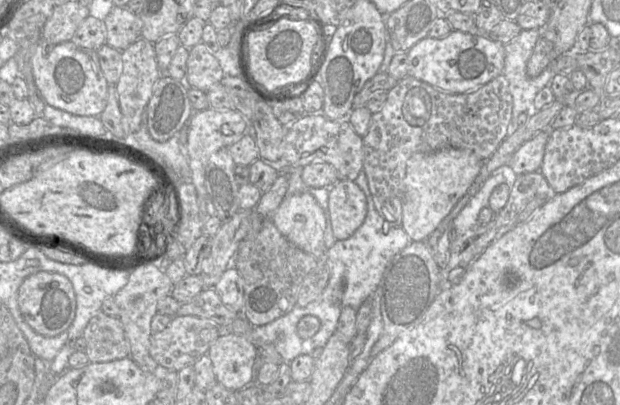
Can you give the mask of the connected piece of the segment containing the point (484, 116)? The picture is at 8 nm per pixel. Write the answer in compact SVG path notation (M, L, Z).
M503 74L461 94L442 91L411 75L398 81L387 92L381 110L372 114L368 132L362 138L363 171L385 229L401 226L406 166L414 153L457 148L470 150L486 161L506 138L511 116L512 95Z

